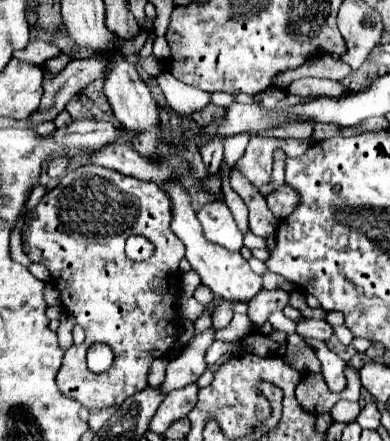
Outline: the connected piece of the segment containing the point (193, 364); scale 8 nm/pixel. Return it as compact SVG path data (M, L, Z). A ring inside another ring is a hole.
M214 328L206 330L200 336L194 336L190 340L190 348L186 352L182 352L180 356L176 356L174 360L170 360L170 364L166 368L166 378L160 386L160 392L164 396L188 386L188 384L198 382L198 378L206 370L204 352L212 342L214 342Z

